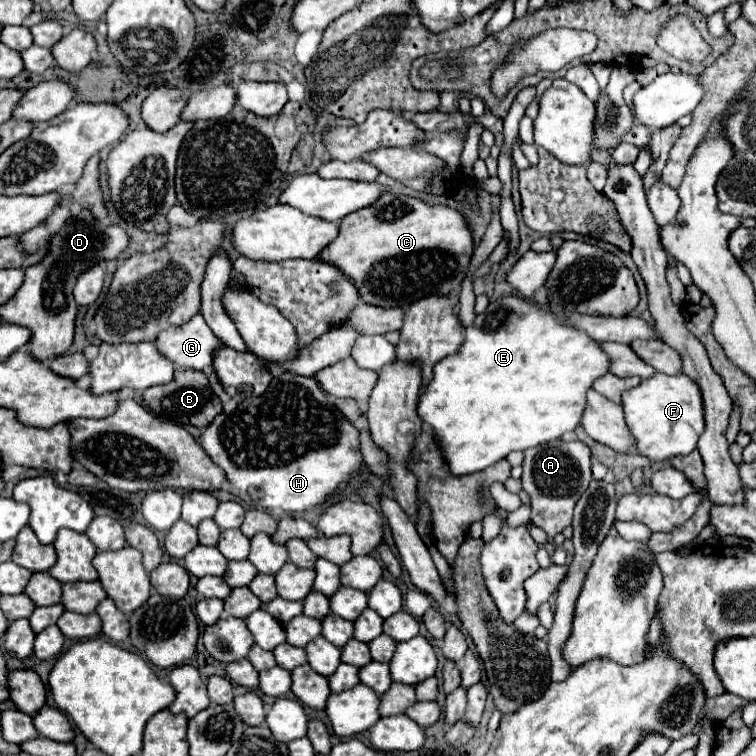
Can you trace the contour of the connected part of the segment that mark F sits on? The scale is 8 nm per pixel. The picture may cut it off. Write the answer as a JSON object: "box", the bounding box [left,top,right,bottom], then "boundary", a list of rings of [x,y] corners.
{"box":[622,374,704,462],"boundary":[[[654,374],[642,380],[640,386],[624,392],[622,406],[626,424],[632,436],[638,440],[638,452],[654,462],[668,460],[672,456],[688,454],[696,450],[698,438],[704,432],[704,400],[696,380],[680,374]]]}

